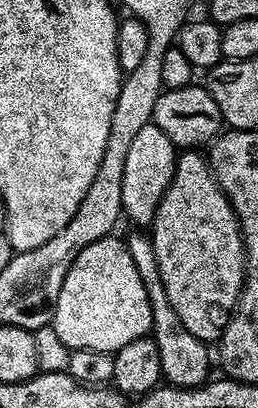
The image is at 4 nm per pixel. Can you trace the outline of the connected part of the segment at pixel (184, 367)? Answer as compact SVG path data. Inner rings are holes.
M134 231L131 237L125 238L126 246L128 247L128 255L132 255L132 263L136 263L136 271L140 271L140 279L144 279L144 291L148 291L148 303L154 309L152 311L152 319L154 320L154 328L152 336L154 341L158 344L160 351L160 367L162 368L163 378L171 386L178 386L180 388L195 388L198 385L203 385L211 376L210 372L210 357L212 361L212 353L208 350L207 342L201 341L197 333L190 328L189 325L183 323L180 315L176 315L176 311L168 303L168 291L164 291L164 283L160 279L160 263L156 263L156 251L154 250L154 242L149 236L146 237L142 231Z

